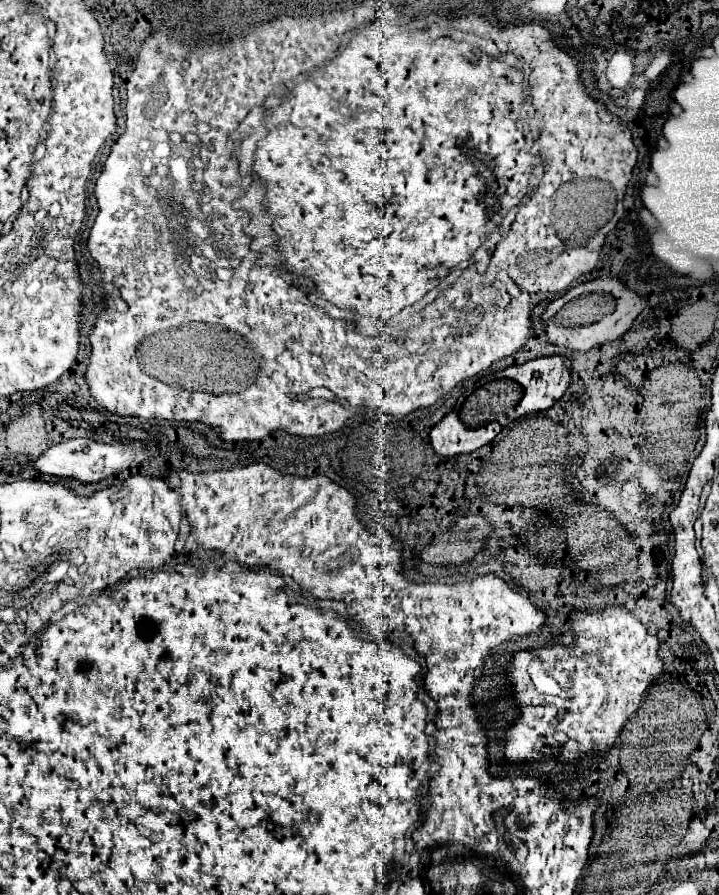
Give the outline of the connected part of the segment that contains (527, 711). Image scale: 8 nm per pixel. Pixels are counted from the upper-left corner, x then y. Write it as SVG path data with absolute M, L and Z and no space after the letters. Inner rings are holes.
M605 606L603 610L595 610L593 614L575 614L575 642L569 644L569 646L547 646L539 652L517 652L515 658L511 660L509 668L507 668L507 684L509 684L509 690L517 696L519 700L519 706L521 706L521 716L519 720L515 722L515 726L511 730L507 730L507 746L505 746L505 760L507 762L523 762L523 760L541 760L541 756L561 756L563 762L573 762L573 760L579 760L579 756L583 752L589 752L589 750L609 750L617 738L617 734L621 732L625 720L641 706L641 698L643 698L643 692L647 690L647 686L659 676L663 674L663 662L661 658L657 656L657 650L659 650L659 642L655 636L651 636L645 626L631 614L627 612L625 608L615 608L615 606Z

